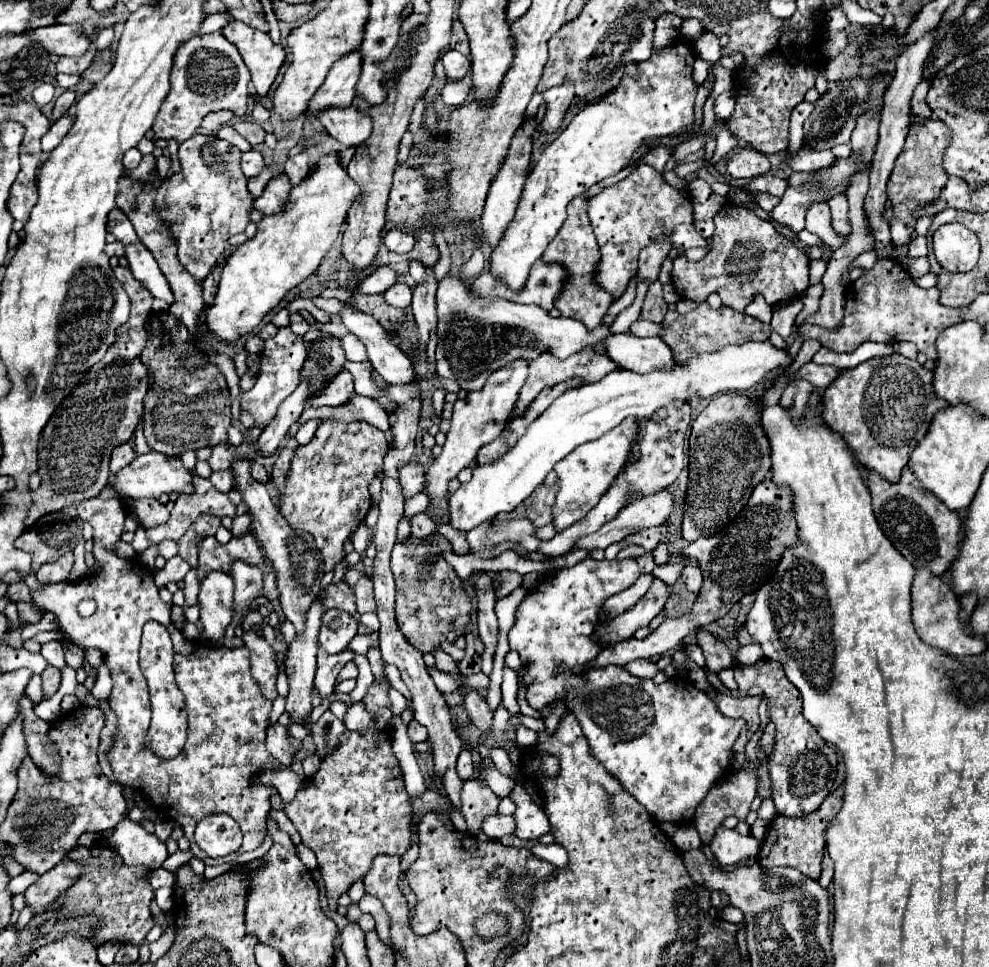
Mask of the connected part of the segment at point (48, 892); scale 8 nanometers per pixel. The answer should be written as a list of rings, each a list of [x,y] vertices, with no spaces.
[[[64,858],[58,866],[54,866],[50,872],[42,874],[24,894],[26,894],[26,906],[30,906],[34,912],[38,908],[44,908],[52,900],[56,900],[62,892],[66,892],[82,874],[80,862],[74,862],[70,858]]]

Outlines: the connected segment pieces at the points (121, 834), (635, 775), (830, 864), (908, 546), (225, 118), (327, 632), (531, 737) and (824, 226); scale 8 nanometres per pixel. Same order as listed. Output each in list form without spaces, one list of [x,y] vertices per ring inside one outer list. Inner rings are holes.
[[[124,818],[106,842],[124,858],[124,864],[160,868],[168,858],[166,844],[158,840],[156,834],[146,832],[140,824]]]
[[[584,558],[574,568],[564,568],[554,576],[548,576],[538,586],[532,588],[516,610],[514,626],[508,634],[510,650],[520,654],[522,668],[518,670],[520,684],[526,686],[526,702],[534,710],[544,710],[554,702],[564,702],[570,710],[590,744],[590,752],[602,762],[602,766],[632,794],[652,818],[658,822],[690,824],[696,806],[708,794],[708,790],[722,782],[730,772],[732,746],[744,728],[744,720],[724,718],[714,700],[700,692],[692,682],[666,680],[654,684],[652,680],[642,680],[628,674],[622,666],[590,666],[592,660],[602,652],[602,646],[592,642],[592,634],[600,624],[600,610],[604,602],[630,588],[640,576],[636,560],[594,560]]]
[[[824,852],[824,860],[822,860],[822,876],[820,876],[818,882],[820,882],[824,888],[828,888],[832,876],[834,876],[834,860],[828,856],[828,852]]]
[[[904,468],[900,482],[892,484],[880,478],[874,470],[868,472],[868,488],[872,494],[876,520],[886,534],[886,538],[894,544],[894,548],[914,566],[914,568],[930,568],[934,574],[942,576],[950,570],[952,562],[958,556],[958,530],[960,516],[940,502],[934,494],[926,492],[918,478]]]
[[[220,110],[220,112],[212,112],[212,114],[208,114],[204,120],[202,120],[202,128],[204,130],[218,130],[218,128],[222,128],[226,122],[230,122],[234,118],[234,114],[228,114],[228,110]]]
[[[328,610],[322,616],[320,646],[328,654],[336,654],[350,644],[350,640],[356,636],[356,628],[358,628],[358,622],[348,612]]]
[[[518,726],[518,730],[516,730],[516,742],[522,750],[530,750],[532,744],[536,744],[536,736],[538,736],[536,732],[532,732],[524,726]]]
[[[826,202],[810,206],[806,214],[806,230],[822,238],[832,250],[840,248],[846,242],[846,236],[836,236],[832,228],[832,216],[830,216],[830,206]]]

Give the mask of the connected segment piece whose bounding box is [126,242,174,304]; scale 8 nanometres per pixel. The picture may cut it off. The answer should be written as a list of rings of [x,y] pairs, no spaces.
[[[128,244],[126,246],[126,260],[130,264],[130,270],[134,274],[134,278],[154,296],[154,298],[162,298],[168,304],[174,304],[174,294],[164,278],[164,274],[160,272],[154,256],[150,254],[150,250],[144,244]]]

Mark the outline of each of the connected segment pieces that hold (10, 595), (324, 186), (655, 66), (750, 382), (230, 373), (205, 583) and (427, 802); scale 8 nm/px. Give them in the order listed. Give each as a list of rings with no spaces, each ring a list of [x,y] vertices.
[[[14,582],[14,584],[10,584],[8,586],[8,592],[4,594],[10,602],[20,602],[20,600],[26,600],[28,602],[28,598],[30,598],[30,590],[28,590],[28,586],[26,586],[26,582]]]
[[[322,156],[318,168],[302,184],[292,188],[286,208],[280,214],[264,216],[258,222],[256,236],[238,246],[226,260],[214,304],[206,312],[208,332],[230,346],[240,336],[254,332],[264,316],[320,266],[332,242],[338,238],[340,226],[356,196],[358,186],[340,166],[338,156]]]
[[[672,42],[662,52],[654,52],[648,62],[638,64],[640,78],[624,76],[620,86],[596,104],[586,104],[552,142],[528,174],[514,220],[504,230],[502,240],[490,254],[490,272],[510,290],[520,292],[528,280],[532,264],[544,254],[566,220],[566,206],[590,186],[618,174],[644,144],[646,138],[672,136],[694,124],[696,84],[692,80],[694,50],[690,44]]]
[[[770,340],[744,342],[740,346],[726,346],[718,352],[702,352],[692,356],[686,364],[652,370],[648,374],[616,368],[598,382],[566,390],[528,426],[516,446],[496,462],[476,466],[472,480],[450,494],[450,524],[468,532],[500,512],[512,512],[544,482],[556,462],[566,458],[576,446],[596,440],[616,428],[628,416],[648,420],[654,412],[674,400],[690,402],[694,396],[706,400],[724,392],[744,392],[764,382],[774,368],[788,368],[792,362],[794,356],[776,348]]]
[[[214,354],[214,356],[212,356],[212,362],[222,370],[222,374],[226,376],[226,382],[228,382],[230,394],[232,394],[232,398],[236,398],[236,396],[240,394],[240,386],[238,386],[240,378],[236,376],[236,370],[234,370],[234,362],[232,362],[232,358],[228,358],[226,354]]]
[[[212,572],[200,584],[200,622],[204,624],[202,638],[208,642],[220,642],[234,610],[234,580],[224,572]]]
[[[428,790],[420,798],[414,798],[412,808],[414,808],[414,818],[422,818],[426,812],[438,812],[438,814],[450,816],[448,800],[442,798],[442,794],[434,790]]]

